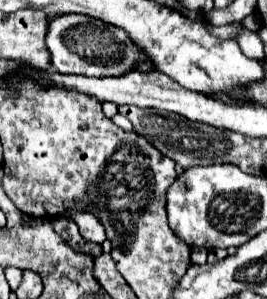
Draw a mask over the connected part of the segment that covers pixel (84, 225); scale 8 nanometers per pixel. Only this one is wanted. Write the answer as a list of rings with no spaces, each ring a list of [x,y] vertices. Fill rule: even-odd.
[[[74,212],[68,218],[78,224],[80,234],[82,234],[82,238],[86,242],[102,244],[106,240],[106,234],[102,232],[102,224],[98,224],[98,218],[96,216],[90,216],[90,212]]]

